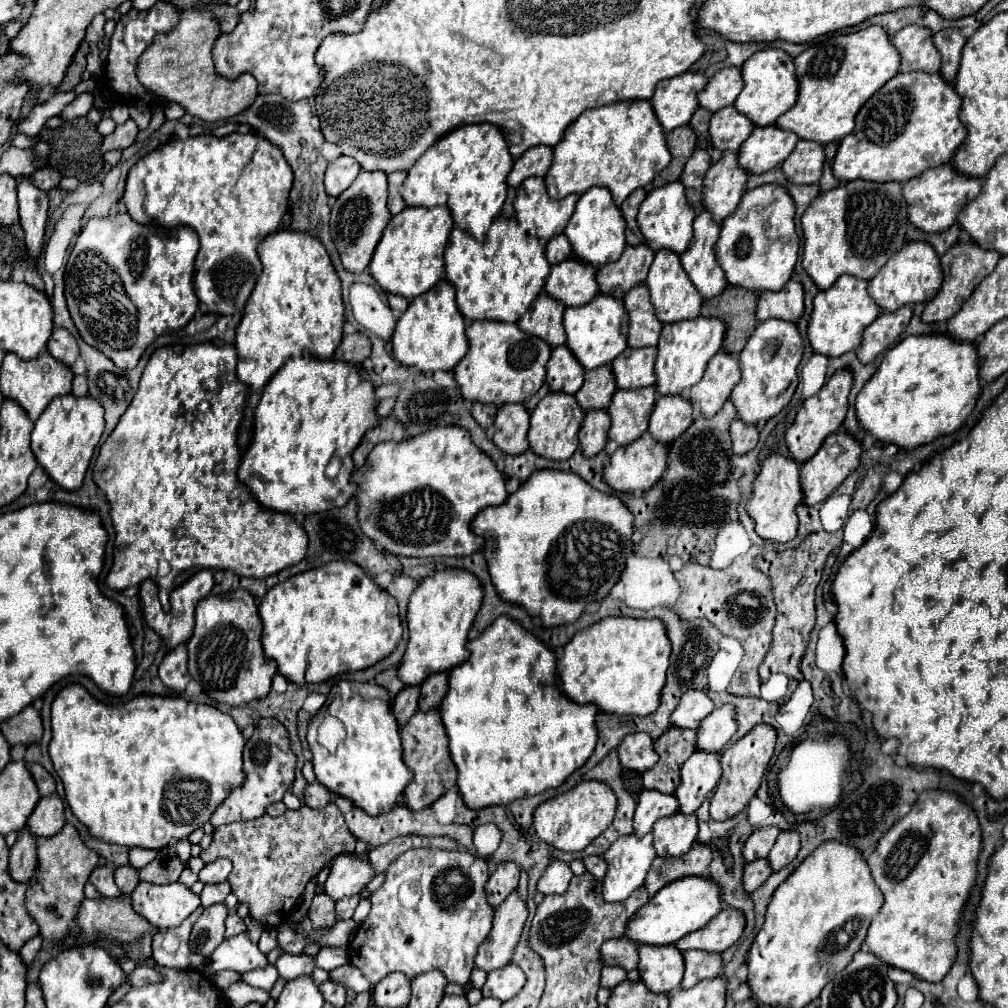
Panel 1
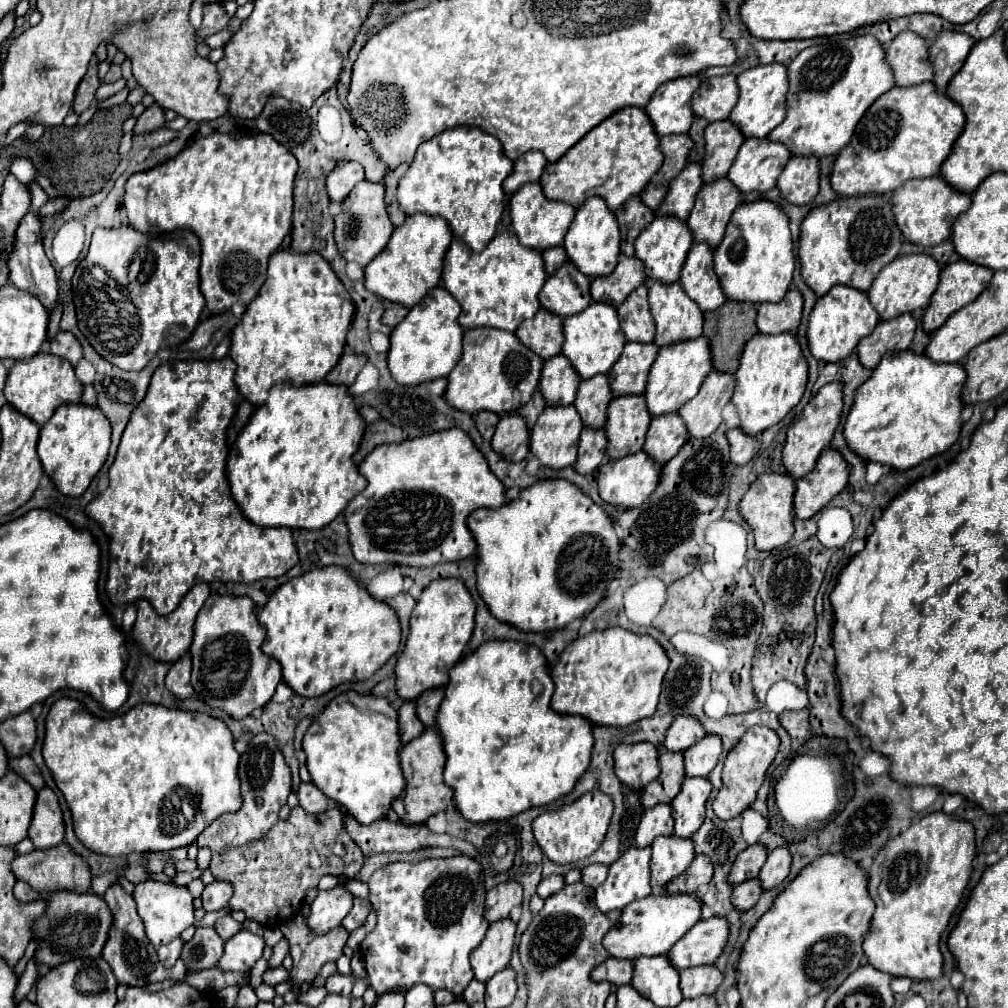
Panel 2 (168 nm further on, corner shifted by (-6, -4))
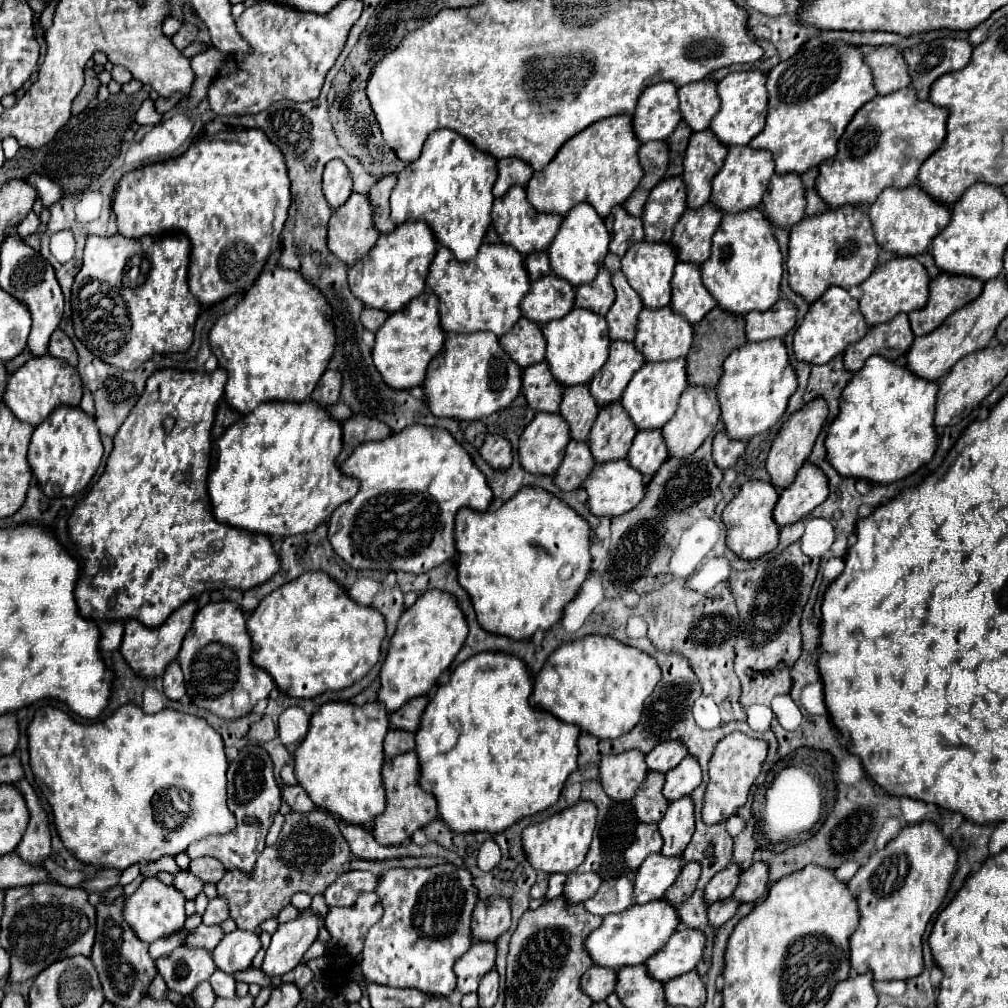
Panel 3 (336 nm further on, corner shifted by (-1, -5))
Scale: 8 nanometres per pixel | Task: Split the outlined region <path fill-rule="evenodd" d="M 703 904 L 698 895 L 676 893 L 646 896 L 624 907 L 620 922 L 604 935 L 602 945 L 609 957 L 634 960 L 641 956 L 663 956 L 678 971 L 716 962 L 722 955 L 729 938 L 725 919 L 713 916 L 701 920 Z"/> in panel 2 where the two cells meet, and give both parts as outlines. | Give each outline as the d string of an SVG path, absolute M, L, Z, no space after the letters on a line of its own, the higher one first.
M676 893L646 896L624 907L620 922L604 935L602 945L609 957L634 960L641 956L663 956L672 946L701 921L703 904L698 895Z
M713 916L701 920L688 930L671 950L665 954L678 971L716 962L722 955L729 938L729 925L725 919Z

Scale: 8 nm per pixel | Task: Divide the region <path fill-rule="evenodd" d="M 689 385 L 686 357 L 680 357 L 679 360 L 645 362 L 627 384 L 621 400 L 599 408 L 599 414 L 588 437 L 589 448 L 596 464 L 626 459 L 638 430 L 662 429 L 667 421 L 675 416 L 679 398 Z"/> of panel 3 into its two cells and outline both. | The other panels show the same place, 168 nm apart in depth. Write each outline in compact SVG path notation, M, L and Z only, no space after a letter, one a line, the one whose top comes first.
M680 357L679 360L645 362L627 384L621 403L628 417L635 423L636 429L660 430L675 416L679 398L689 385L686 357Z
M621 400L600 406L588 437L596 464L626 459L637 431Z

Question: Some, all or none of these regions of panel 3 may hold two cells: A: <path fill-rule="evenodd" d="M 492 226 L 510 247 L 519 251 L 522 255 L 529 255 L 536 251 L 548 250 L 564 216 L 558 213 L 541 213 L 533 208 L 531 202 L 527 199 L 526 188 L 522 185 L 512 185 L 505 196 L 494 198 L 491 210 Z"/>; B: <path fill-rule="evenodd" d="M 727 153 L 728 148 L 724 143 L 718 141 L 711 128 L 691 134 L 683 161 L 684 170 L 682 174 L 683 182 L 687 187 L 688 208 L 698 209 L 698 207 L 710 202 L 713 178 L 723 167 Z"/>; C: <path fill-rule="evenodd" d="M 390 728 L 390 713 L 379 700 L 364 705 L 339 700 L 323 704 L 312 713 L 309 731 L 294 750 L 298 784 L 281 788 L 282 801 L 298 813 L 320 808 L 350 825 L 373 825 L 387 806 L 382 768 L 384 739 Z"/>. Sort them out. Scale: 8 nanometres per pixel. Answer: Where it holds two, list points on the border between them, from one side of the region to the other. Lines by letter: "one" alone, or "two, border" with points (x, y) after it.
A: one
B: one
C: two, border (298, 783), (307, 795), (316, 807)

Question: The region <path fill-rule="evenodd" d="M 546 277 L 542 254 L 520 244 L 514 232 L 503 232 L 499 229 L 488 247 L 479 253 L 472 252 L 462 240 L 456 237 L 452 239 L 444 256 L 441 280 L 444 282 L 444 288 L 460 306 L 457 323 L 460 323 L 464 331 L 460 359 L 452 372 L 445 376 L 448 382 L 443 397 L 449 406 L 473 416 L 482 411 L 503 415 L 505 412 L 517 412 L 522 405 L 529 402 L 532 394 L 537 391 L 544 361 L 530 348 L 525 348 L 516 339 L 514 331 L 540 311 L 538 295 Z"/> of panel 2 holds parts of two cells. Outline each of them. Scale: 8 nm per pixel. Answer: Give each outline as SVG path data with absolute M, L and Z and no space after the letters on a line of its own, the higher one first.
M497 231L483 252L472 252L462 240L452 239L446 250L441 272L444 288L460 306L457 323L462 329L496 328L513 332L540 311L538 295L547 274L542 254L524 247L514 232Z
M487 327L465 329L460 359L445 376L448 382L443 397L452 408L473 416L482 411L497 415L517 412L537 391L542 365L544 361L525 348L513 332Z

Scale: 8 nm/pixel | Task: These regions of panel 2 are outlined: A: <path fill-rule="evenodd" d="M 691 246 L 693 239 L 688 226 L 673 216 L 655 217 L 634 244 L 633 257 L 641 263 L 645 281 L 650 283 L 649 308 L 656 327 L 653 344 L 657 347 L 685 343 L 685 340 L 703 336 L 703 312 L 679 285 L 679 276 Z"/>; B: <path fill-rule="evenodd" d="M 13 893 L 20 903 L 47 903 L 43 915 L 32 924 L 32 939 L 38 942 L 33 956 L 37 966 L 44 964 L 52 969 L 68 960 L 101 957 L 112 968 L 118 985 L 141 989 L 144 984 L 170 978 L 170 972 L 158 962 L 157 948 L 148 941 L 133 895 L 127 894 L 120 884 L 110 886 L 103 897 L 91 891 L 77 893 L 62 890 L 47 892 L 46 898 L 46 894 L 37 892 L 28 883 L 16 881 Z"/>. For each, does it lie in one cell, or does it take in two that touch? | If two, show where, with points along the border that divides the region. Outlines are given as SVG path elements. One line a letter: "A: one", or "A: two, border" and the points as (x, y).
A: two, border (678, 281), (667, 284), (654, 281), (649, 282)
B: two, border (103, 896), (111, 912), (112, 921), (106, 934), (107, 940), (100, 952), (101, 956)

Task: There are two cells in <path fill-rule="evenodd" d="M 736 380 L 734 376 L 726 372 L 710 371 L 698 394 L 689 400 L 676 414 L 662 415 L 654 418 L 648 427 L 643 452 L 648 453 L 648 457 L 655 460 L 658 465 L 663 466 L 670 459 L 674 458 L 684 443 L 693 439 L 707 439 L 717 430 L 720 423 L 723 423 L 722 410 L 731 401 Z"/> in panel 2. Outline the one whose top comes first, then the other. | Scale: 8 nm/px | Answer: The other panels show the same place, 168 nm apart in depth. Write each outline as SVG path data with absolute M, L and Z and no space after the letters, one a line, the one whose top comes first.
M710 371L698 394L689 400L679 412L677 416L684 421L688 436L693 439L707 439L712 433L717 430L720 423L723 423L722 410L724 406L731 401L732 393L734 392L736 380L734 376L726 372Z
M662 415L651 420L642 451L647 452L648 457L663 466L678 454L687 440L688 431L680 416Z

